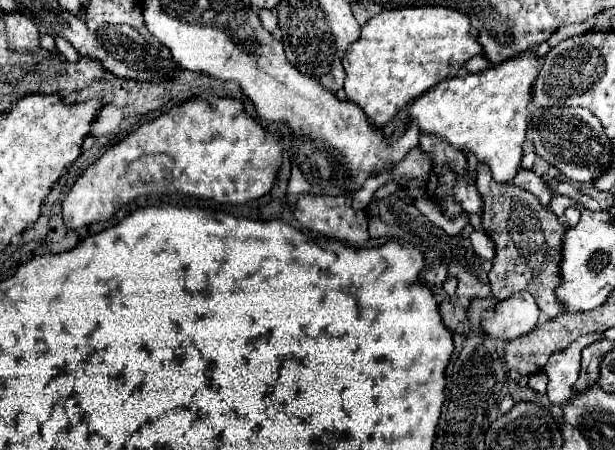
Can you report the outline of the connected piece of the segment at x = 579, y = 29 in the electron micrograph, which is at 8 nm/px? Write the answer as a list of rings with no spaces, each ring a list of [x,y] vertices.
[[[597,16],[588,19],[582,23],[574,23],[562,25],[553,35],[547,40],[548,45],[554,47],[557,43],[575,35],[589,31],[597,23]]]

